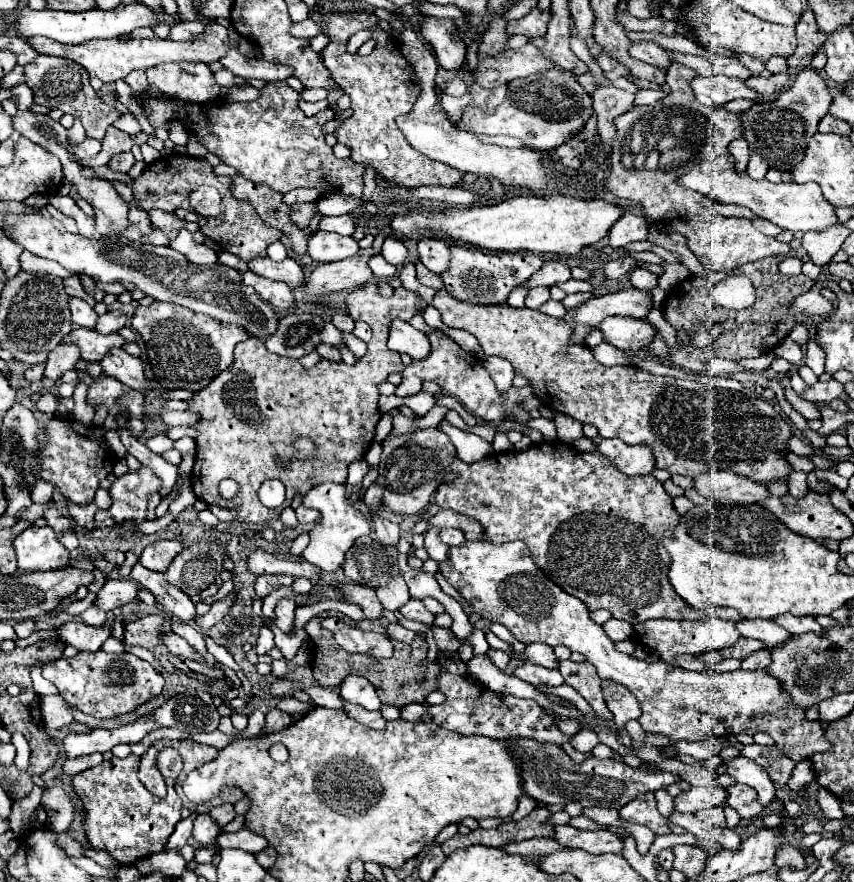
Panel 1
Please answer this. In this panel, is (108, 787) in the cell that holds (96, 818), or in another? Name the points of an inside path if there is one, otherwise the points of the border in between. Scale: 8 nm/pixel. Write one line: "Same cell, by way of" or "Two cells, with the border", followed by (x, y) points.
Same cell, by way of (104, 803)

